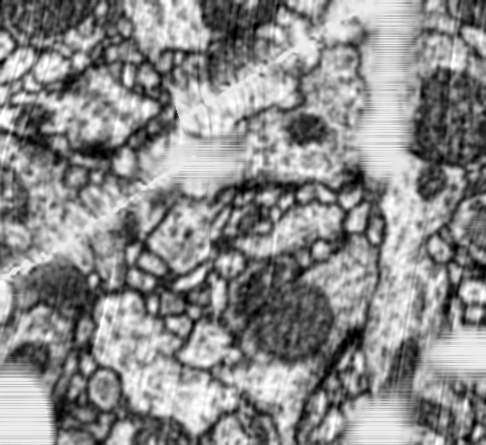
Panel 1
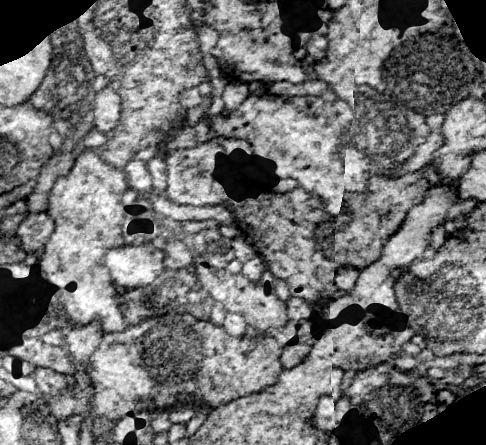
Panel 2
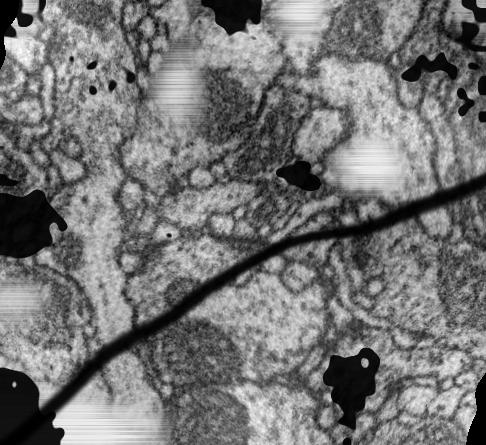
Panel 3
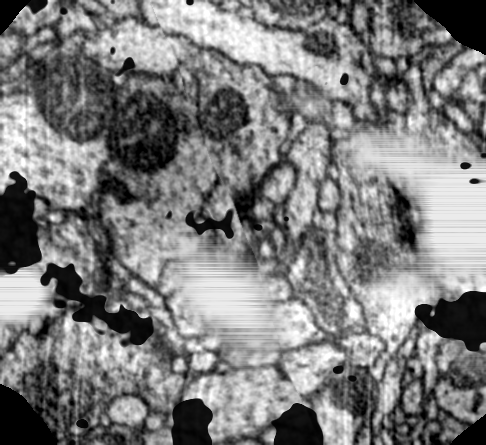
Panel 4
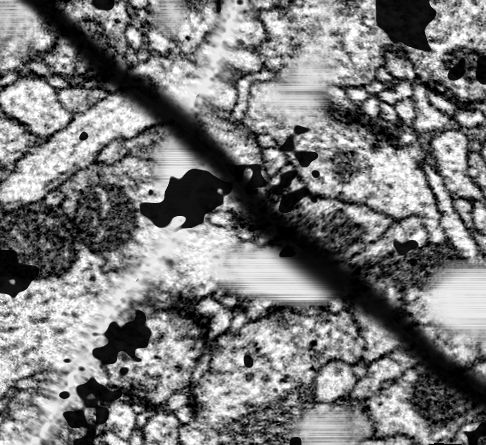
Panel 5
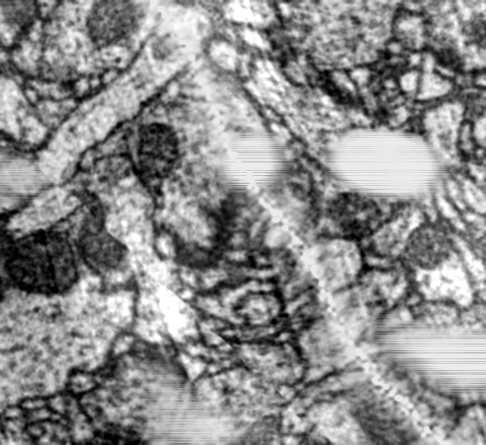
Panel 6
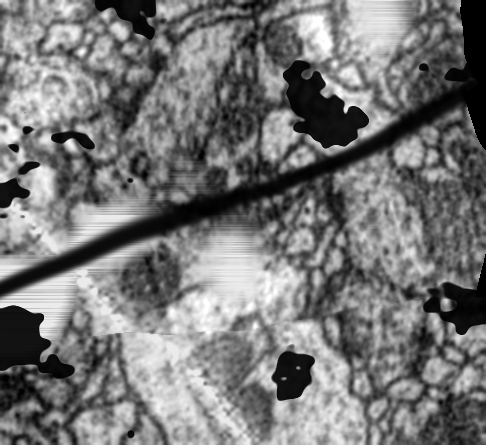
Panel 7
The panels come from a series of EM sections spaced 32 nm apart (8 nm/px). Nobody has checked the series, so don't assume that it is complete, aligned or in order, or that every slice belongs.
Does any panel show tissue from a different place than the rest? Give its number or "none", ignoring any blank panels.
none

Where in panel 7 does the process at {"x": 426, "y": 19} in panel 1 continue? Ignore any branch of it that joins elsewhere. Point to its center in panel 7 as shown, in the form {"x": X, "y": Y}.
{"x": 60, "y": 394}

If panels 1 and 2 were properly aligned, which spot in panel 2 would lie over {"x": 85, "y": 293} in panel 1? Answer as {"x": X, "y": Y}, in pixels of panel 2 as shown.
{"x": 85, "y": 144}

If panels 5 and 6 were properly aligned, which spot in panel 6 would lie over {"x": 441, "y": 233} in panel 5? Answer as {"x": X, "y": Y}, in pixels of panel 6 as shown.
{"x": 436, "y": 214}

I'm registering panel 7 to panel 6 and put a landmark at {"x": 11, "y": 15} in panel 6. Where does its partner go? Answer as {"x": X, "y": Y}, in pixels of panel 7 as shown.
{"x": 20, "y": 402}

